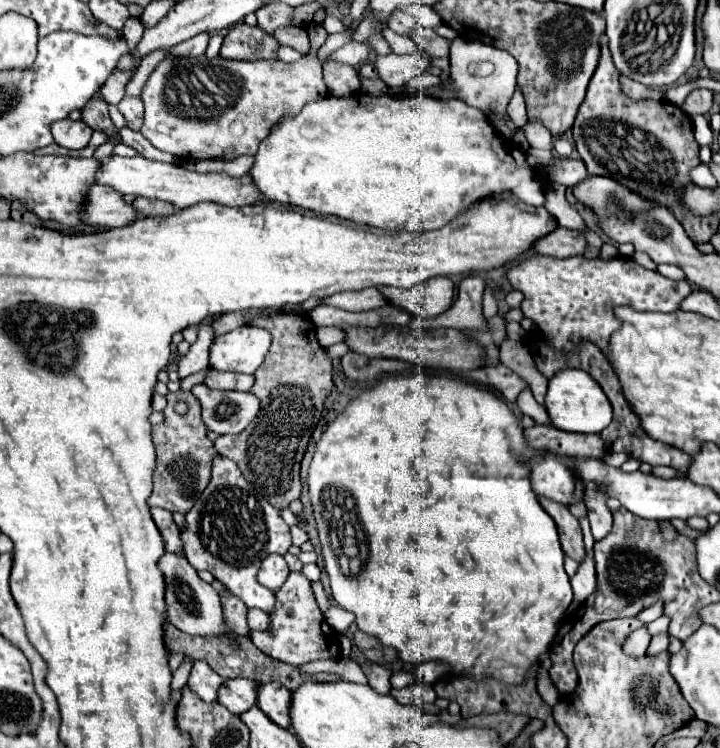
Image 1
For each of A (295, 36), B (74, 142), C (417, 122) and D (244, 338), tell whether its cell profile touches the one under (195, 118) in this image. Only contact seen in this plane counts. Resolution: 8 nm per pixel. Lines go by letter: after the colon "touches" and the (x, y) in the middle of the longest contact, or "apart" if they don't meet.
A: touches (309, 42)
B: apart
C: touches (286, 115)
D: apart

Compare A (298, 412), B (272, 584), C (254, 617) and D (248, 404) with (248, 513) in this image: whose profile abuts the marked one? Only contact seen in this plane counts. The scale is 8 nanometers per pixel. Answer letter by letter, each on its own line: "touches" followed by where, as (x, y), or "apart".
A: touches (249, 481)
B: touches (259, 570)
C: touches (259, 609)
D: apart

